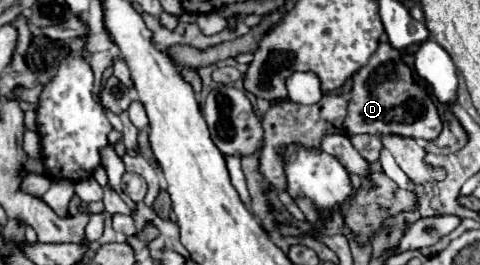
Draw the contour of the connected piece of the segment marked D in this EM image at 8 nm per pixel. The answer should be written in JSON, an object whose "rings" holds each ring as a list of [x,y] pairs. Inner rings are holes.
{"rings":[[[379,44],[371,60],[353,76],[351,100],[343,122],[345,134],[373,134],[383,136],[411,136],[415,140],[433,140],[441,132],[441,118],[427,84],[417,82],[415,72],[401,60],[399,50],[391,44]]]}

